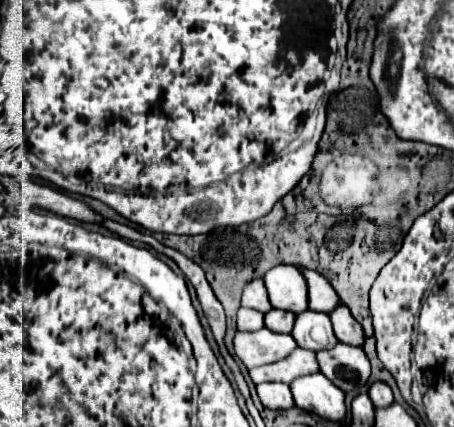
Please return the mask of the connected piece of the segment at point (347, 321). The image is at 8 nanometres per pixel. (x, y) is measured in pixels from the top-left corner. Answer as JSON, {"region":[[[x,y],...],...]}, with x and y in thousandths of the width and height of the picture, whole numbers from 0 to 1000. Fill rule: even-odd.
{"region":[[[747,710],[729,733],[725,747],[733,756],[733,775],[738,789],[756,803],[778,803],[778,808],[800,808],[800,775],[795,761],[782,752],[782,742],[773,738],[773,728],[764,724],[764,714]]]}

